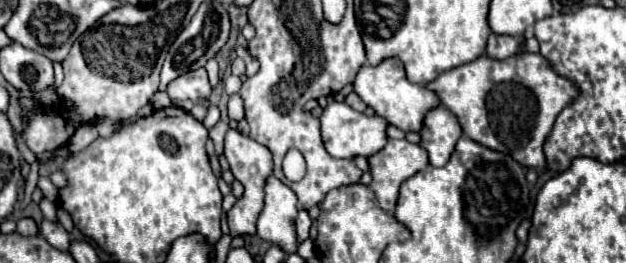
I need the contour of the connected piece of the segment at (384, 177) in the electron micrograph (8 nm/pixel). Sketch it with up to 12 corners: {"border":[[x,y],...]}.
{"border":[[407,139],[367,161],[377,205],[395,211],[399,185],[429,163]]}

